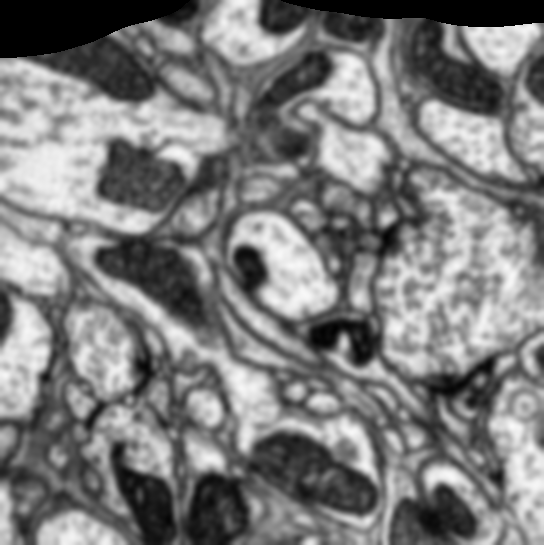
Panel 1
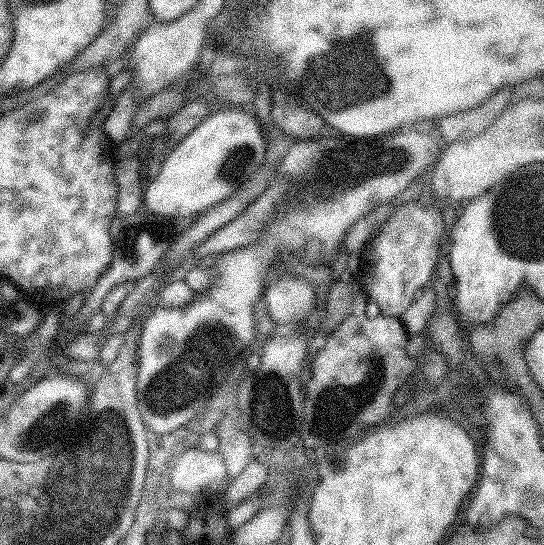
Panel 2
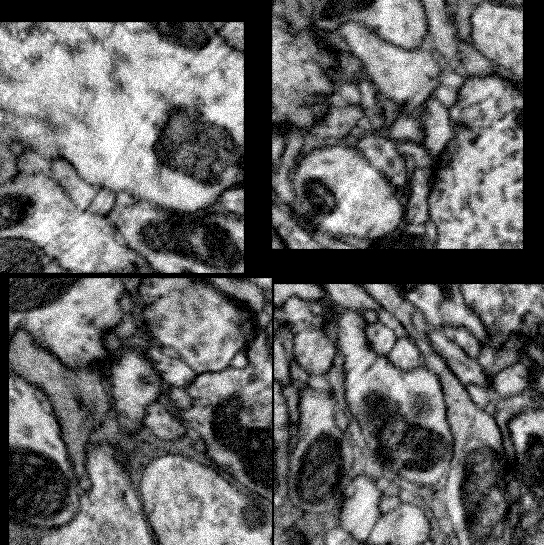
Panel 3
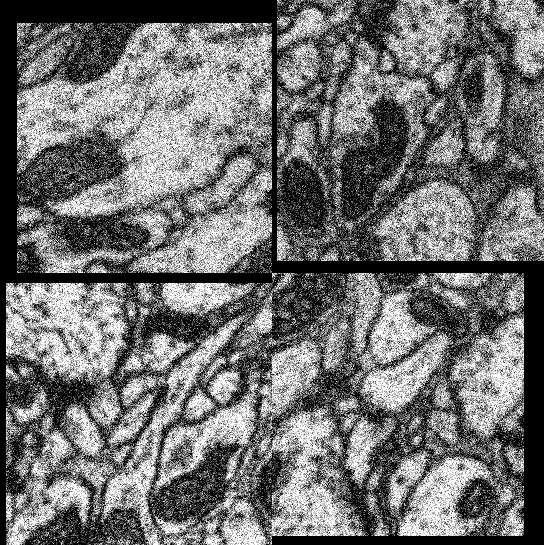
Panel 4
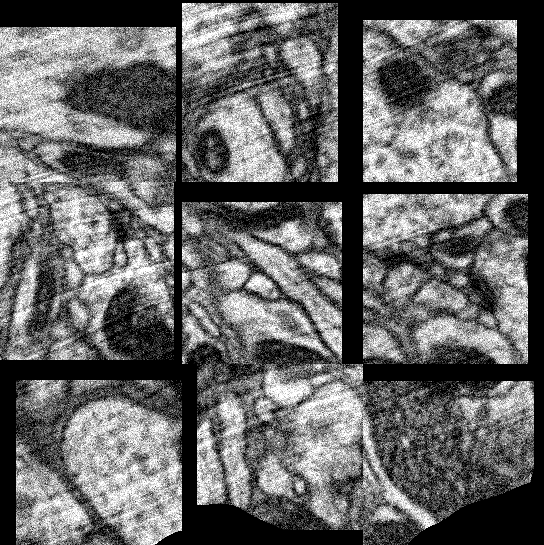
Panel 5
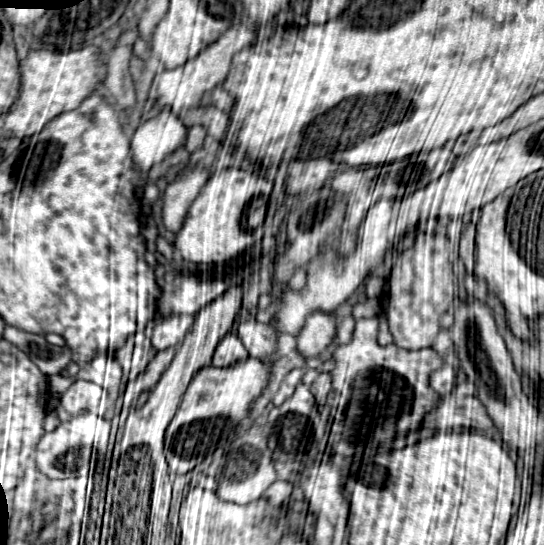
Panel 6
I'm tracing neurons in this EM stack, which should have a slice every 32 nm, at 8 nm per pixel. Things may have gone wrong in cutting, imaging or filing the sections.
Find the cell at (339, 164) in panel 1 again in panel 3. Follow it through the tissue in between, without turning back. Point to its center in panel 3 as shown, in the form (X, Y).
(409, 77)

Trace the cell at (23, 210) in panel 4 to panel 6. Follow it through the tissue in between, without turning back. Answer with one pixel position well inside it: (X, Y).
(304, 177)

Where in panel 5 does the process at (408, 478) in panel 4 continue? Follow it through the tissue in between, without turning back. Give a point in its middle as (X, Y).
(280, 115)

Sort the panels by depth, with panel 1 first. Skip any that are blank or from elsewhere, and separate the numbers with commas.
1, 2, 3, 4, 5, 6

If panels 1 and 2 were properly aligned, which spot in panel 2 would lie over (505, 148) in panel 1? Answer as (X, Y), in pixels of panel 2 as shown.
(14, 50)

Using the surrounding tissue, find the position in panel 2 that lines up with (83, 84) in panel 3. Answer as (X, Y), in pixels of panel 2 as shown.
(470, 21)

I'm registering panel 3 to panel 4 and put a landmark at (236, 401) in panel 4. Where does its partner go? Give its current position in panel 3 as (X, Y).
(368, 358)

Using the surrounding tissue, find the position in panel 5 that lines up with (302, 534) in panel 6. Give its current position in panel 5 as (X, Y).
(258, 464)

